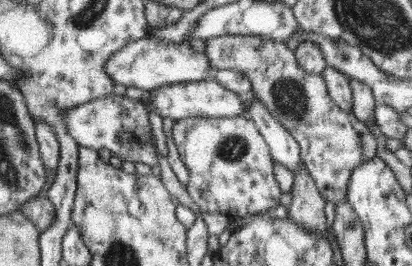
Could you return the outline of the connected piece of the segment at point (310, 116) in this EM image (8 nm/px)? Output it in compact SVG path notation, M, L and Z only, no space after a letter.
M220 35L211 37L205 42L205 55L211 61L215 71L231 69L242 72L253 82L253 94L269 111L271 115L283 123L283 127L291 133L301 146L301 159L307 167L317 189L327 201L337 205L339 201L349 199L350 177L355 168L359 168L365 161L377 156L377 140L367 126L359 121L352 112L337 107L331 99L326 83L320 74L306 73L299 65L293 51L287 49L286 42L265 39L265 36L249 35Z

